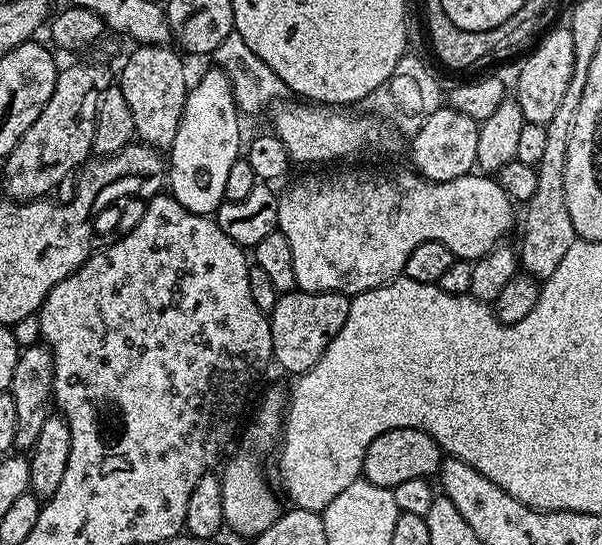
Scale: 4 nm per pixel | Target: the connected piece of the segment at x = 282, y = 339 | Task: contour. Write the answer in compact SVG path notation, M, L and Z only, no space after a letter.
M295 288L283 293L268 314L274 349L273 361L279 362L291 376L311 370L320 360L320 356L324 356L328 344L332 344L336 332L344 328L349 307L350 298L333 290L315 292Z

